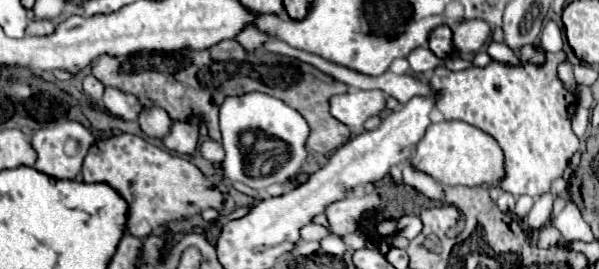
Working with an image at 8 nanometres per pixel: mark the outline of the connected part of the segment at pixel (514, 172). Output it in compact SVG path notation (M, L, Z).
M564 52L546 54L546 64L542 68L534 64L506 66L500 62L492 62L486 68L472 66L470 70L452 72L446 66L438 66L428 80L432 94L436 94L436 108L444 114L446 120L464 120L490 134L498 142L504 152L504 178L496 186L514 196L528 194L532 198L538 198L546 194L552 180L562 176L570 158L578 152L578 138L570 128L570 118L576 108L576 96L568 92L556 76L556 66L562 60L566 60Z

